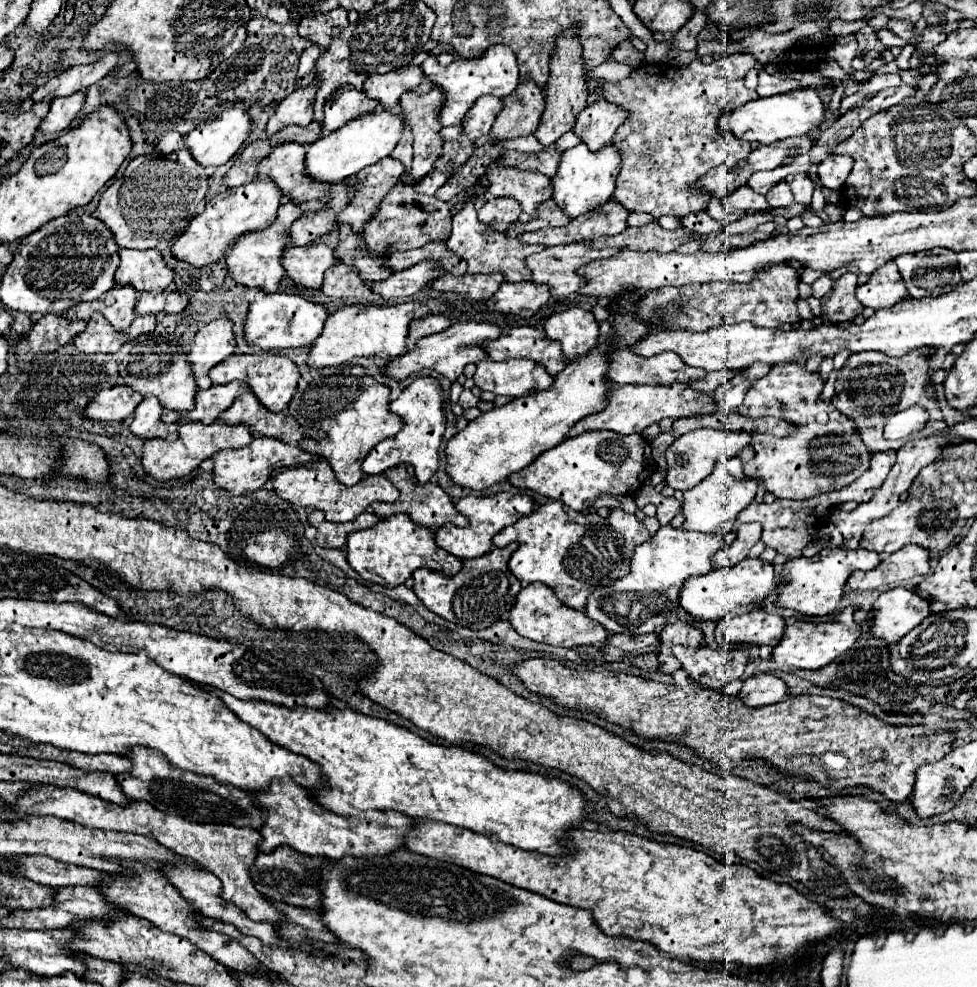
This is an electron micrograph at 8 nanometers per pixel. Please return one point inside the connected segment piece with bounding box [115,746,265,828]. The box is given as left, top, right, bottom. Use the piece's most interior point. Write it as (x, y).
(200, 799)

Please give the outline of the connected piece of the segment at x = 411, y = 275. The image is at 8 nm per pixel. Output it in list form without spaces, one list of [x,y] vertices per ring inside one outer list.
[[[419,262],[419,266],[413,266],[411,270],[401,270],[391,274],[387,280],[373,282],[371,290],[389,298],[409,298],[429,286],[435,278],[439,278],[439,266],[435,262]]]

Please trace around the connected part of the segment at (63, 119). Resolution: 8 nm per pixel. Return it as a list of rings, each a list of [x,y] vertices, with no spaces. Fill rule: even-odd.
[[[75,92],[71,94],[71,98],[55,98],[51,102],[47,116],[41,120],[39,130],[43,134],[57,134],[67,130],[71,122],[77,118],[83,104],[85,104],[85,92]]]

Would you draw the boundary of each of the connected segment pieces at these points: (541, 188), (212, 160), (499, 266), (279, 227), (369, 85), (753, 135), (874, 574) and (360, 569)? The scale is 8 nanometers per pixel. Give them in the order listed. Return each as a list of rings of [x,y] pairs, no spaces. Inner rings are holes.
[[[499,160],[491,162],[489,172],[489,194],[499,198],[515,198],[521,210],[537,218],[537,208],[541,202],[553,196],[551,180],[543,174],[529,174],[525,170],[499,168]]]
[[[229,108],[217,118],[201,122],[185,136],[183,146],[201,166],[223,166],[251,132],[251,118],[241,108]]]
[[[469,202],[465,210],[453,216],[453,232],[447,238],[447,248],[467,262],[467,274],[501,272],[507,282],[527,282],[531,278],[531,272],[523,266],[523,260],[535,252],[542,251],[545,246],[523,244],[517,238],[507,238],[505,234],[493,232],[487,224],[477,222],[477,210],[473,202]]]
[[[285,202],[279,206],[277,210],[277,220],[269,226],[269,228],[263,228],[263,230],[257,230],[257,232],[249,232],[249,234],[243,234],[241,238],[237,238],[229,250],[225,252],[225,262],[227,262],[227,272],[231,274],[231,278],[241,284],[241,286],[247,286],[247,288],[261,288],[263,292],[271,294],[271,292],[277,292],[279,288],[279,282],[281,278],[285,276],[283,274],[283,266],[281,266],[281,256],[283,256],[283,250],[287,246],[287,234],[289,234],[289,228],[291,224],[301,216],[303,212],[293,204],[293,202]]]
[[[405,66],[399,70],[391,70],[387,74],[373,74],[367,78],[363,92],[367,98],[377,100],[385,110],[393,110],[403,92],[415,90],[421,84],[421,94],[431,90],[431,82],[423,78],[423,70],[419,66]]]
[[[793,90],[747,102],[747,106],[739,106],[735,110],[727,110],[727,114],[719,118],[719,130],[721,134],[731,134],[747,142],[773,144],[785,138],[807,134],[809,130],[817,128],[823,122],[823,116],[825,116],[825,106],[819,98],[819,90]]]
[[[905,546],[893,554],[881,556],[879,566],[867,572],[855,572],[847,578],[851,590],[895,588],[903,580],[929,572],[929,554],[921,546]]]
[[[407,514],[391,516],[387,520],[379,520],[373,528],[351,532],[347,536],[347,562],[363,580],[381,584],[385,588],[403,584],[417,568],[437,570],[447,576],[455,576],[461,570],[461,560],[439,548],[433,532],[423,530],[423,526],[415,526]]]

